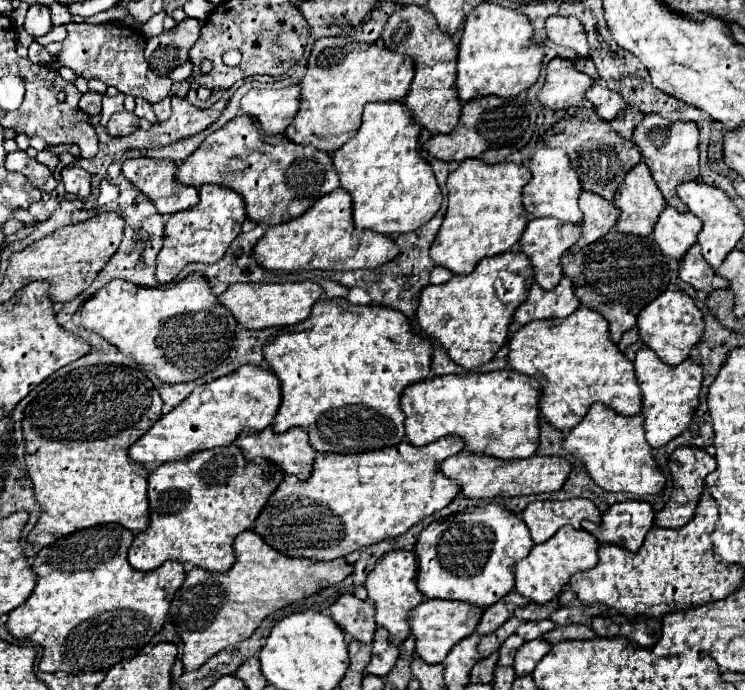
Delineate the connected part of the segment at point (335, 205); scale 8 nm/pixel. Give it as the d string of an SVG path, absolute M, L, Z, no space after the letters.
M337 188L335 192L323 196L321 200L317 200L313 204L313 208L309 208L303 216L287 222L287 224L279 224L279 228L269 228L263 238L255 244L251 258L265 270L273 270L273 272L301 272L301 270L337 270L337 272L345 272L345 270L375 270L387 262L391 262L395 256L399 254L397 244L383 234L377 232L361 232L355 230L353 226L353 218L351 218L351 196Z

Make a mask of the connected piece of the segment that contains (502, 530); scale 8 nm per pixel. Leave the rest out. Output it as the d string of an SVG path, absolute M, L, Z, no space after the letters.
M487 504L481 508L473 508L467 512L451 514L443 520L431 522L421 534L415 544L415 554L419 560L417 570L417 588L425 598L443 598L443 600L461 600L469 602L481 608L487 608L495 604L499 598L509 594L515 586L513 574L517 560L523 560L533 546L533 540L529 536L529 528L521 518L517 518L513 512L497 506Z

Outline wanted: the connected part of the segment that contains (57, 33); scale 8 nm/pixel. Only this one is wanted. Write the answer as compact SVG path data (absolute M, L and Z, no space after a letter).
M65 25L54 26L43 38L34 38L35 41L43 46L47 46L51 42L62 42L67 36Z

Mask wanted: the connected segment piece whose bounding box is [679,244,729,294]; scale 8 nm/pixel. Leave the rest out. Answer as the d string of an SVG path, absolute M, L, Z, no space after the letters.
M693 244L687 254L681 258L679 264L679 278L687 284L691 284L695 290L699 292L713 292L717 288L727 288L729 282L725 278L721 278L719 274L715 274L715 270L705 264L703 256L701 256L701 248L697 244Z

